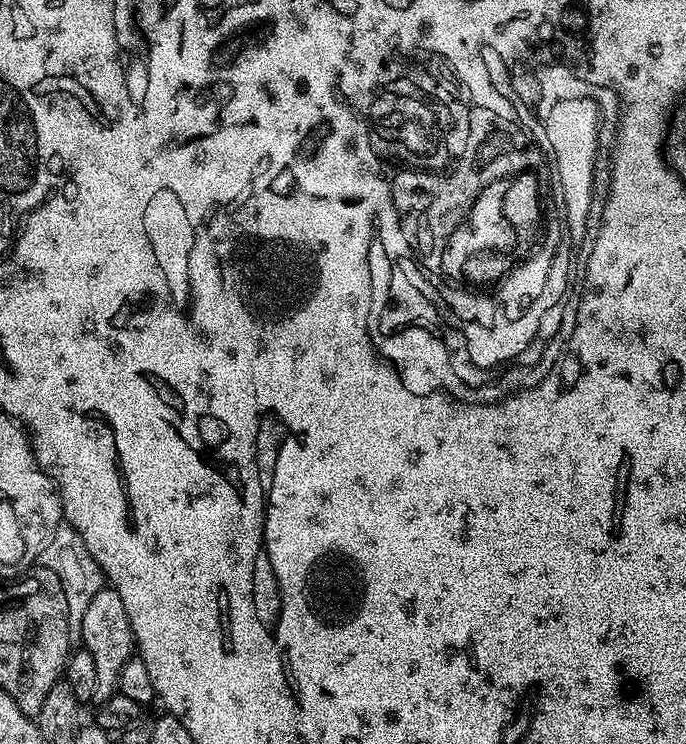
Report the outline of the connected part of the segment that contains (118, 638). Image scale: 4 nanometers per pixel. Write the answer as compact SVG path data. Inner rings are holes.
M105 586L94 594L90 606L86 606L86 614L82 614L82 630L79 643L88 651L90 658L94 658L95 685L92 700L97 705L105 704L111 696L117 695L120 690L122 666L136 652L136 639L130 626L130 618L126 618L126 605L118 590Z

